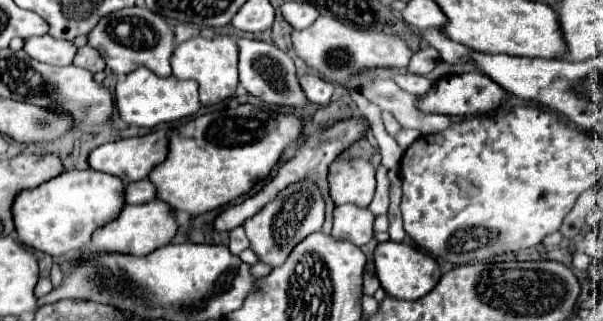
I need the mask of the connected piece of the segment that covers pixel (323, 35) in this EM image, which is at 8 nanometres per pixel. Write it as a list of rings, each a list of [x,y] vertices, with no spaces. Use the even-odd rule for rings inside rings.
[[[318,16],[310,28],[294,30],[292,46],[298,58],[302,58],[320,76],[328,78],[334,86],[348,86],[350,78],[362,70],[406,68],[412,56],[412,50],[398,36],[382,36],[376,32],[356,30],[328,16]]]

